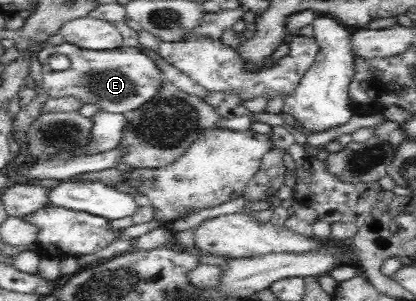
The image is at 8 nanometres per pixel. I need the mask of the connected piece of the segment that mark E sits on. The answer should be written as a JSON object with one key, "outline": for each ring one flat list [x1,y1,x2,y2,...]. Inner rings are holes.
{"outline":[[68,42,55,46,45,43,36,55,42,65,43,89,50,93,50,98,73,96,80,103,100,105,100,109,115,114,127,114,152,101,165,79,156,62,136,47,94,51],[54,53,66,55,70,59,70,67,65,71,52,70,48,58]]}

